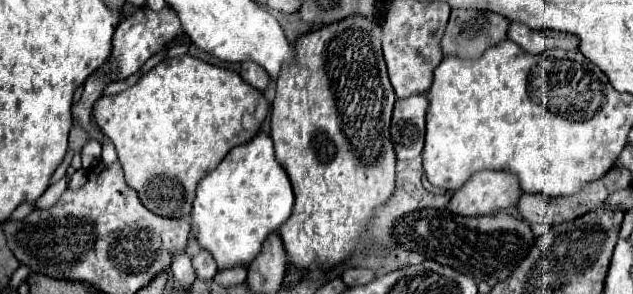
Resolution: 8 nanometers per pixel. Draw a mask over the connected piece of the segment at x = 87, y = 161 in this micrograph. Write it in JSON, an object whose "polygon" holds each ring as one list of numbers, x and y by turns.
{"polygon":[[89,140,83,150,81,150,81,156,83,156,83,168,91,168,95,164,99,164,101,160,101,144,95,142,95,140]]}

